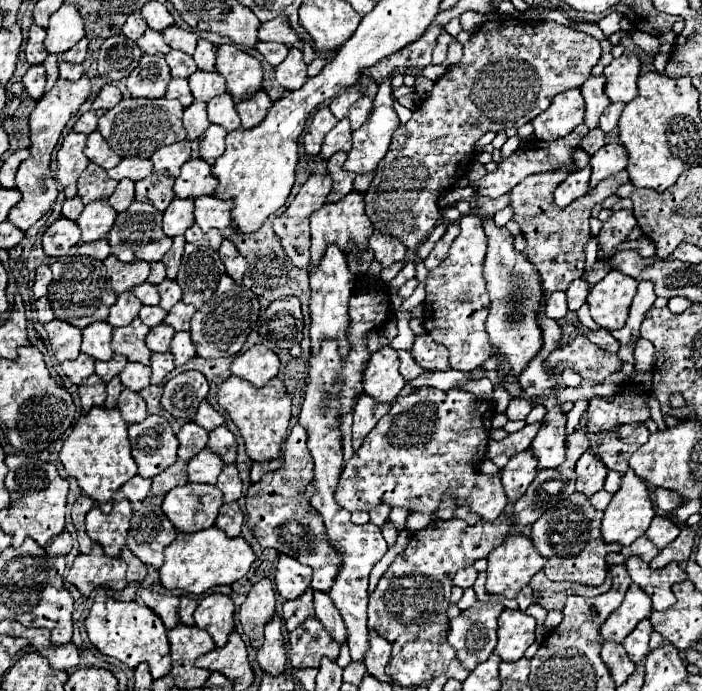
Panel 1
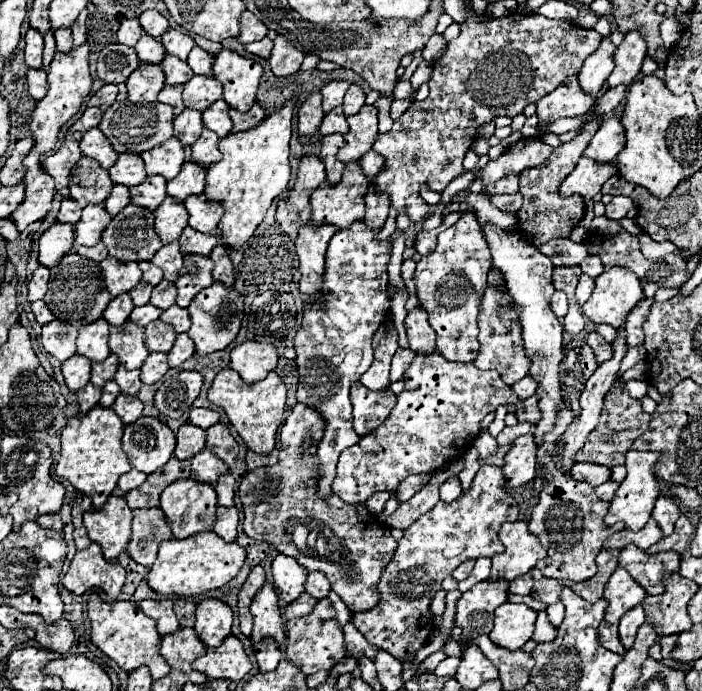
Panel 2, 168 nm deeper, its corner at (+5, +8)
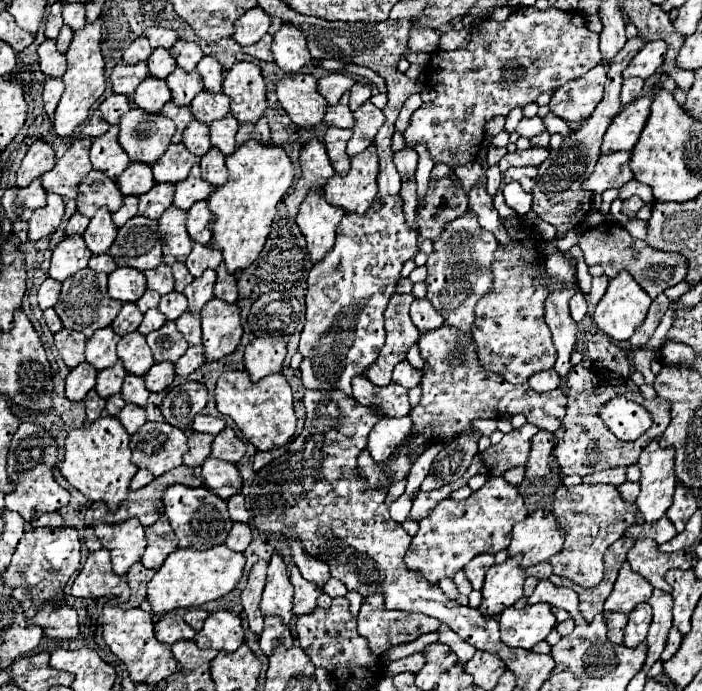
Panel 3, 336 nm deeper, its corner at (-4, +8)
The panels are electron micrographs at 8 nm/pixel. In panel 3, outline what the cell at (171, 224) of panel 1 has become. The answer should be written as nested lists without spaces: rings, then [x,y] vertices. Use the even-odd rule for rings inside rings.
[[[170,206],[162,214],[158,228],[162,234],[164,264],[184,262],[192,250],[192,240],[186,232],[186,212],[178,210],[176,206]]]

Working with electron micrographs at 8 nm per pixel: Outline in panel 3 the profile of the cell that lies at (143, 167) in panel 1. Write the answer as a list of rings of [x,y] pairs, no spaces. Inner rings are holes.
[[[132,162],[126,172],[118,178],[118,188],[122,192],[122,196],[142,196],[146,194],[152,186],[154,186],[154,178],[152,178],[152,170],[150,166],[142,164],[142,162]]]

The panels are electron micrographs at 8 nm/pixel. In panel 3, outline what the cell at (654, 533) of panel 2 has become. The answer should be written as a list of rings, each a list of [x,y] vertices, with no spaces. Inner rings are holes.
[[[662,516],[662,518],[660,518],[658,522],[654,522],[654,524],[646,524],[646,522],[644,522],[644,524],[634,524],[634,526],[630,526],[624,536],[630,536],[630,538],[634,538],[634,540],[652,538],[652,540],[656,540],[658,544],[664,544],[664,542],[668,542],[670,538],[676,536],[676,528],[674,528],[674,524],[672,524],[666,516]]]

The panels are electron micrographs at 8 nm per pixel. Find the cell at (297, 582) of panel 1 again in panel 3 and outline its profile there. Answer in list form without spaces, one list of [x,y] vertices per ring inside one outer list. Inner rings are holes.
[[[292,566],[292,572],[290,572],[290,582],[294,586],[294,614],[296,616],[304,616],[304,614],[310,614],[318,608],[316,600],[320,596],[320,588],[308,580],[302,578],[300,570],[296,566]]]

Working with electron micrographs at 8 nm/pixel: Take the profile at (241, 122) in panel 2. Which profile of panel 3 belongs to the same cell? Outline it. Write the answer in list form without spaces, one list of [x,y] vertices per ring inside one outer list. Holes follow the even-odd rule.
[[[262,116],[258,120],[258,124],[242,124],[238,134],[236,134],[236,144],[244,144],[248,140],[256,140],[260,144],[270,144],[270,128],[268,128],[268,122],[266,118]]]

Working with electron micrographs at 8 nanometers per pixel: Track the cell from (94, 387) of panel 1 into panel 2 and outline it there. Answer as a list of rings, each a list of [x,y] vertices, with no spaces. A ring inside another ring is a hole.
[[[87,382],[81,390],[77,390],[77,400],[79,400],[79,406],[81,406],[81,412],[89,412],[91,408],[95,408],[99,404],[99,398],[101,398],[101,388],[93,386],[91,382]]]

